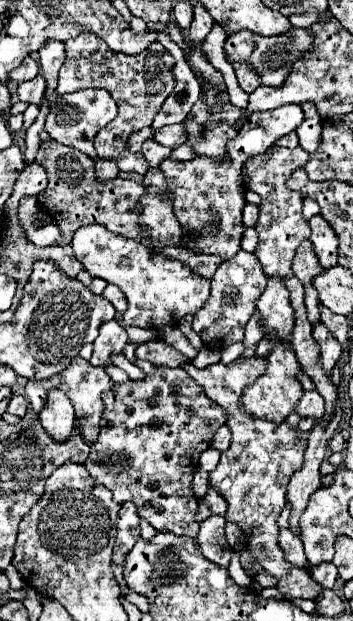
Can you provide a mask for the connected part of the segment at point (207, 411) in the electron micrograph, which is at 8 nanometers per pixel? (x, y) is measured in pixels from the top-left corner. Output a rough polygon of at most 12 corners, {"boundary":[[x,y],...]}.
{"boundary":[[182,368],[102,396],[84,462],[158,532],[196,538],[190,480],[226,410]]}

